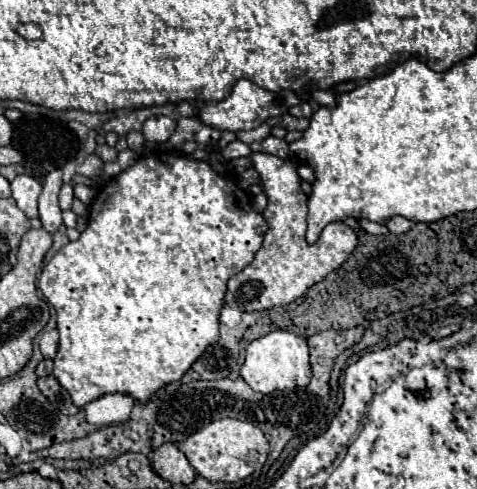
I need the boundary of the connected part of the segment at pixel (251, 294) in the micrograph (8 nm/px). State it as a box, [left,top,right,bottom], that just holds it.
[225,153,357,311]

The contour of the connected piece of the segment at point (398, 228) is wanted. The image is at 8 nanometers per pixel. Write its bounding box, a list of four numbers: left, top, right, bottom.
[385,215,413,233]

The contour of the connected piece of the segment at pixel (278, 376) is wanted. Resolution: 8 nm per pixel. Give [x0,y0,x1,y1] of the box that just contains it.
[241,331,311,393]

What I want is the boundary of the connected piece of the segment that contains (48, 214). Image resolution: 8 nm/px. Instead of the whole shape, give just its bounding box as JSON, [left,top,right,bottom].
[39,169,63,233]

